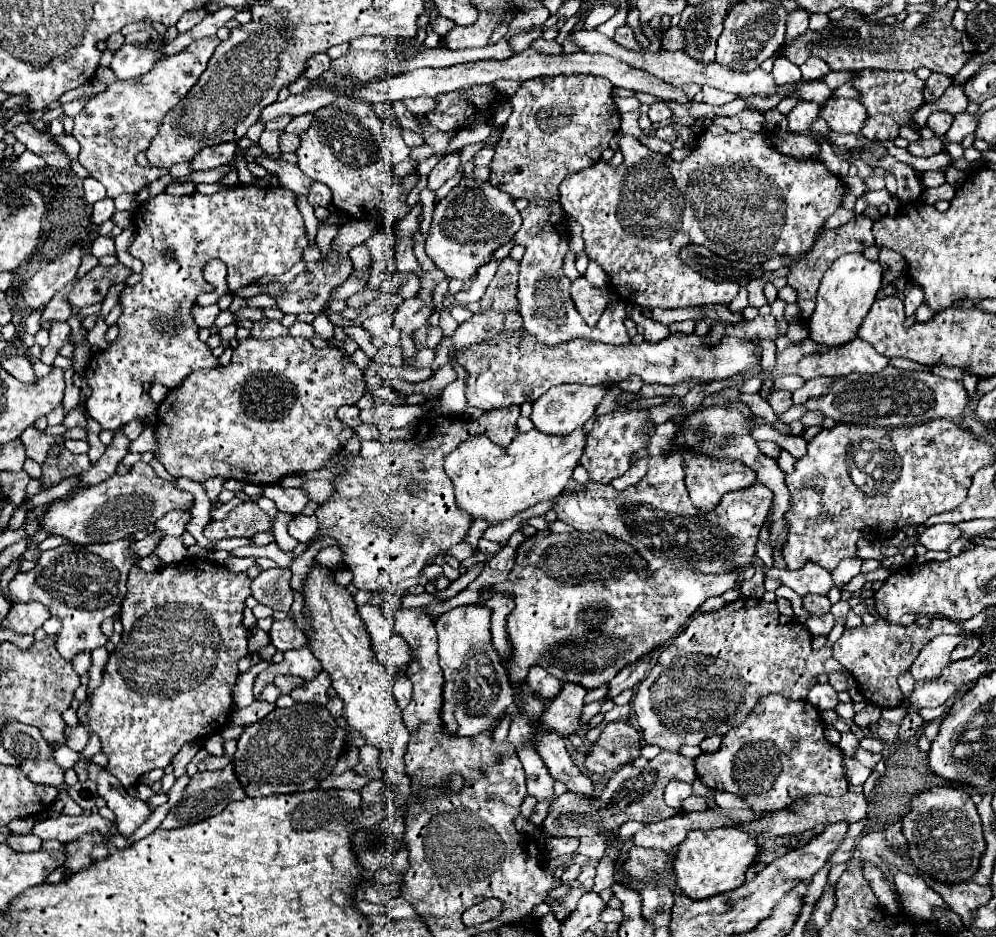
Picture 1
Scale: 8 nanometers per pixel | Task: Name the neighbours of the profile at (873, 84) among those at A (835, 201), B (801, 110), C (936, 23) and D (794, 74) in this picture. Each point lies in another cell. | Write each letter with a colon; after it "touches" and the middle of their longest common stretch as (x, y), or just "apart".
A: apart
B: apart
C: touches (884, 70)
D: apart

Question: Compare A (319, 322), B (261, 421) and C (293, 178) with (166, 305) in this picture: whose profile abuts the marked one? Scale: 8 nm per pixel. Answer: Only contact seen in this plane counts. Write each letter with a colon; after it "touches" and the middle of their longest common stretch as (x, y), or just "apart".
A: apart
B: touches (189, 374)
C: touches (287, 188)

